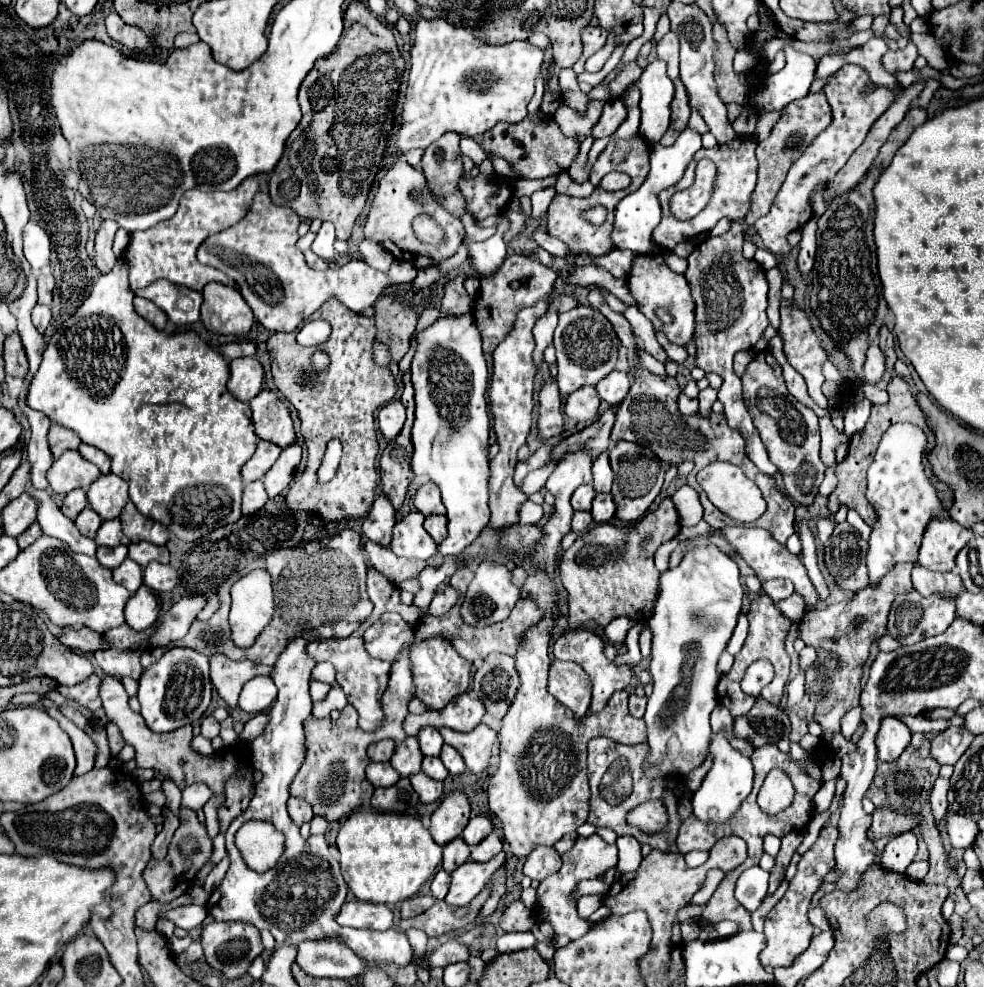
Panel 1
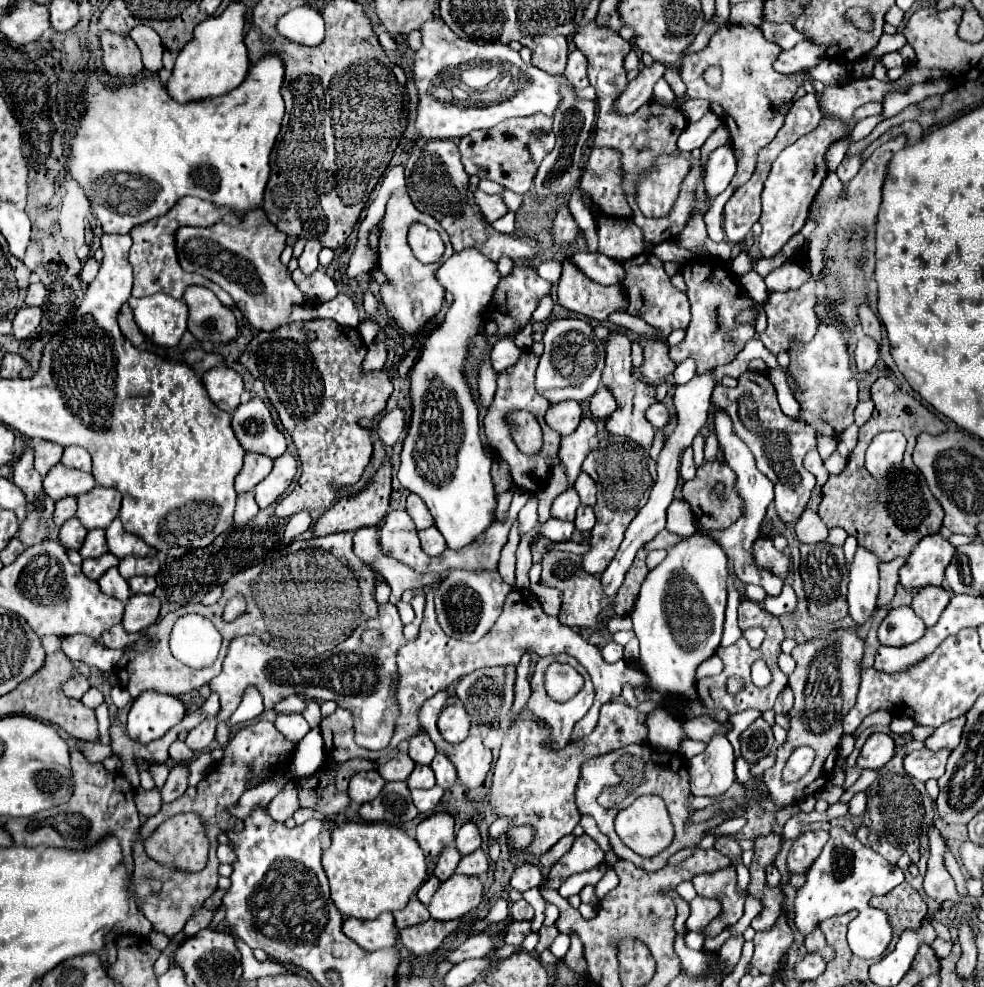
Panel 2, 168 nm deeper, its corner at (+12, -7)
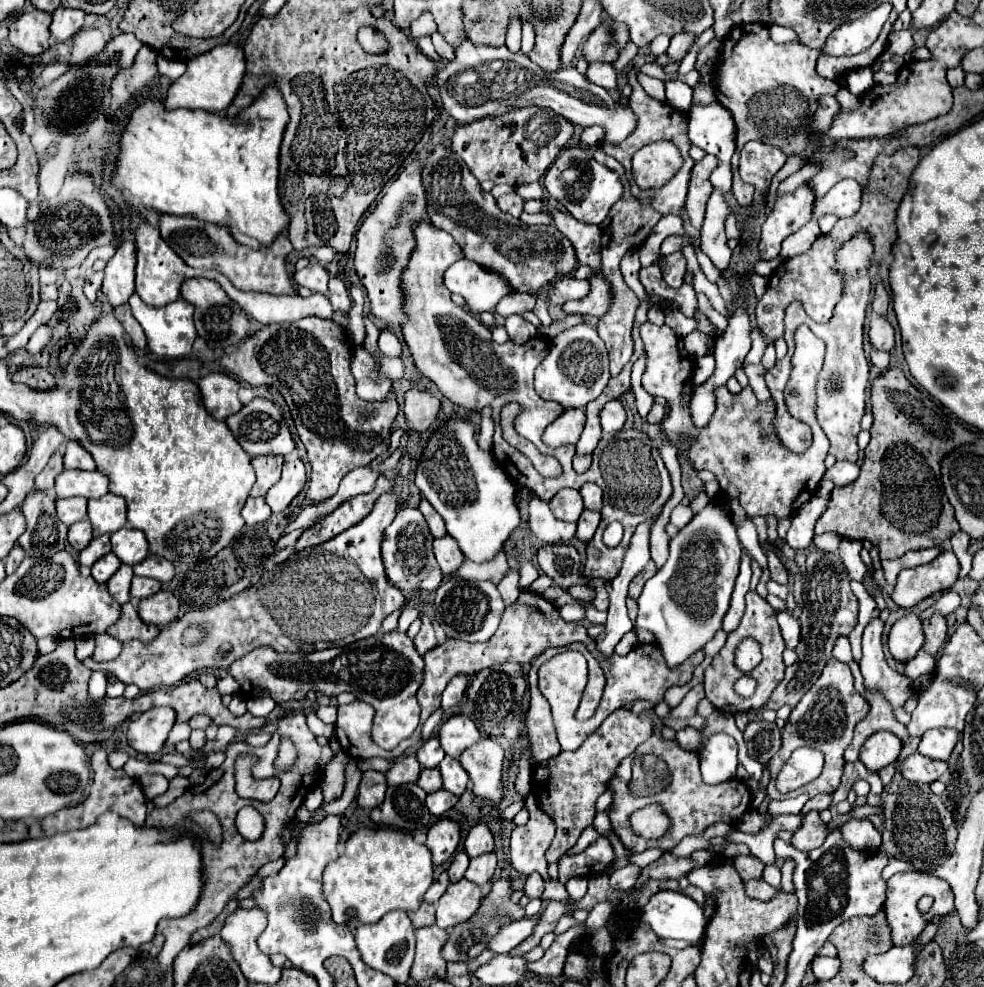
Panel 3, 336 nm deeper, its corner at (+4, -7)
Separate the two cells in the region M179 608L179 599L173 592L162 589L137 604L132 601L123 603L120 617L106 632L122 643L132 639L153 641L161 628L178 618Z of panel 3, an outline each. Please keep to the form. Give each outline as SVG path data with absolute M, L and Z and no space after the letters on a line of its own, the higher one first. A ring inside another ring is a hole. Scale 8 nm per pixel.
M162 589L137 602L137 607L140 618L144 619L146 624L153 624L161 629L178 618L180 602L173 592Z
M129 601L121 606L120 617L109 626L106 631L115 640L126 642L138 639L140 642L153 641L160 632L160 628L153 624L146 624L138 614L138 607L135 602Z

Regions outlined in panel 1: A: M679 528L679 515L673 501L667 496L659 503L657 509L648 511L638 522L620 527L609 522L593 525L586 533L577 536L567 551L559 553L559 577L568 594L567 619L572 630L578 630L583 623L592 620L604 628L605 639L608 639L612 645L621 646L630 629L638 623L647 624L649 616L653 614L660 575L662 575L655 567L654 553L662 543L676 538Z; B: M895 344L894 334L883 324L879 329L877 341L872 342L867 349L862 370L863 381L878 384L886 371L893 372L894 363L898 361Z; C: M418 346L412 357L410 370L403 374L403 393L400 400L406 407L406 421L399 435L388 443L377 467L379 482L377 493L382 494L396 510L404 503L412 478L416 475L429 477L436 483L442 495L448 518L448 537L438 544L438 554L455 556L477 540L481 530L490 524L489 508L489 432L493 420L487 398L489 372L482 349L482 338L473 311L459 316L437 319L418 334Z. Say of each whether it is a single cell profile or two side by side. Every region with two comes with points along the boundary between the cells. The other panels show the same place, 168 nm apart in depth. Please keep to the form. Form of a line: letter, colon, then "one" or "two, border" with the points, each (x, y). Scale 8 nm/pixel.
A: two, border (639, 622), (630, 616), (623, 615), (614, 618), (604, 628)
B: two, border (877, 341), (878, 347), (885, 359), (887, 370)
C: two, border (410, 370), (415, 407), (410, 435), (412, 453), (409, 459), (409, 470), (414, 475)

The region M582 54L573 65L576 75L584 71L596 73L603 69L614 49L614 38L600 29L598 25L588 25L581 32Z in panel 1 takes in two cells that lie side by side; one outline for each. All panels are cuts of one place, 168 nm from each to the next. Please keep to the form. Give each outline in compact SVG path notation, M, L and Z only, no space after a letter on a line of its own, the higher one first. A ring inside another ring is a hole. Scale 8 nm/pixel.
M588 25L588 27L585 27L581 32L581 37L583 45L582 54L572 67L576 75L586 71L586 62L592 55L598 53L600 49L603 49L609 35L600 29L598 25Z
M609 36L606 41L606 45L603 46L603 49L600 49L598 53L592 55L592 57L586 62L586 71L591 73L601 71L607 59L611 57L613 49L614 38L613 36Z

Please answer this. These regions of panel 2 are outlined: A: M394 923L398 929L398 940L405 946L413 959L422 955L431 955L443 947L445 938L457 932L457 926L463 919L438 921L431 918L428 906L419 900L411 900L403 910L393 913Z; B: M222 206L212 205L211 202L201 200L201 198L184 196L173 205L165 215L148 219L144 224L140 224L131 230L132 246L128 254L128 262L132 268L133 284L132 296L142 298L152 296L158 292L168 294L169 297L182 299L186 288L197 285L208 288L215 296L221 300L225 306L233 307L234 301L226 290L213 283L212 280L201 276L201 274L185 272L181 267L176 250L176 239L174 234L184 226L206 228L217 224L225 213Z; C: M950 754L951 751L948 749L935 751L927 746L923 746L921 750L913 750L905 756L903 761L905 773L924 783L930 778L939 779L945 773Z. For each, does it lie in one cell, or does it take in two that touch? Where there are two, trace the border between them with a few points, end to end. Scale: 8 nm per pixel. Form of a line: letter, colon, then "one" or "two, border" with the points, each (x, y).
A: two, border (430, 918), (428, 917), (424, 921), (398, 930)
B: one
C: one

